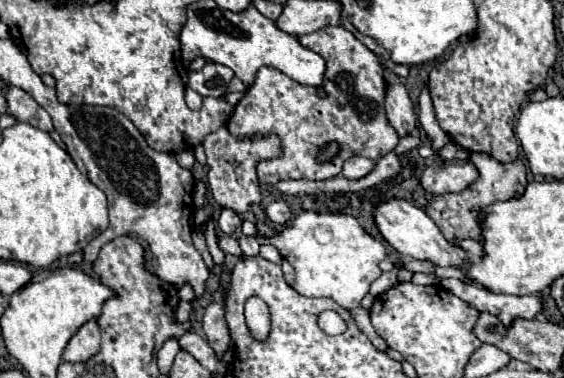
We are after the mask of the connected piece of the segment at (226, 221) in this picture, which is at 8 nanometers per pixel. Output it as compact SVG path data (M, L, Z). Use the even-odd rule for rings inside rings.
M225 208L225 210L221 212L219 220L217 220L217 228L219 228L223 234L233 236L239 226L241 226L241 218L239 218L233 210L227 210L227 208Z

